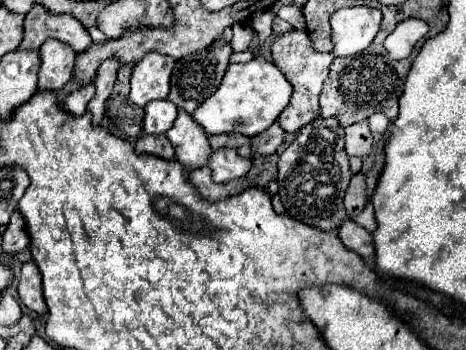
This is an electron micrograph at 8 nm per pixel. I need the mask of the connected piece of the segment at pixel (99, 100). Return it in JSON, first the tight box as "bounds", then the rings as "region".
{"bounds":[87,59,119,127],"region":[[[109,59],[99,67],[99,73],[97,73],[97,79],[95,79],[95,89],[97,91],[87,105],[87,111],[91,111],[91,115],[93,115],[93,125],[95,127],[103,119],[103,105],[113,91],[113,85],[115,85],[115,79],[117,79],[117,69],[119,69],[119,63],[115,59]]]}

